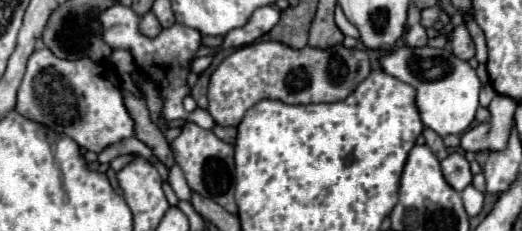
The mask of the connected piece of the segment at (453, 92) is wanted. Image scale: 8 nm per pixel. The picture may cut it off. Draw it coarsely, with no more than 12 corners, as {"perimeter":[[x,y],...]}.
{"perimeter":[[398,46],[380,58],[416,88],[424,126],[464,134],[476,70],[450,50]]}

